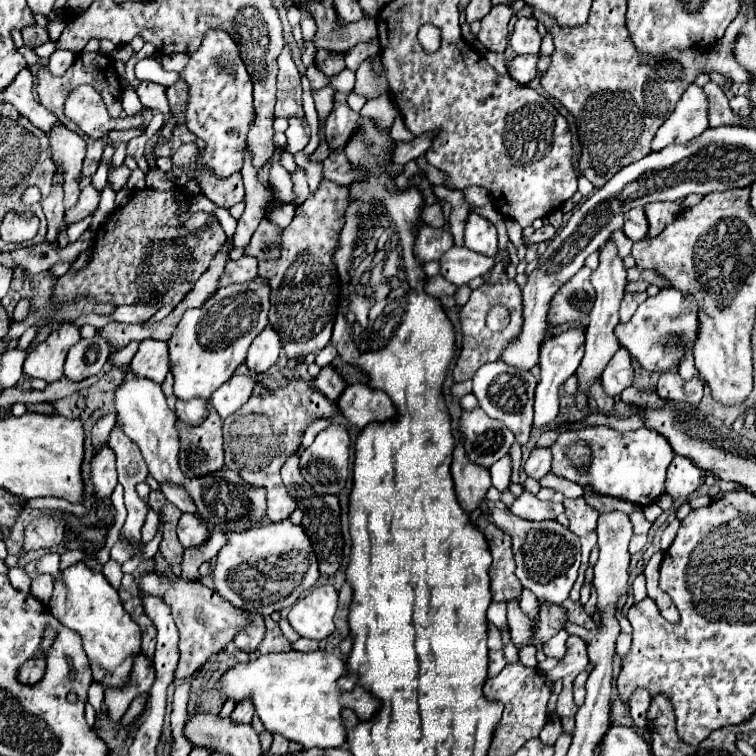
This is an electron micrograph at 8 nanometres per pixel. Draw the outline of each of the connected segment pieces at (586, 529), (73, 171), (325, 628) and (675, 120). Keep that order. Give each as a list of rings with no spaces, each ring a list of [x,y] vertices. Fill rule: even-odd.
[[[584,498],[578,500],[564,500],[566,506],[566,516],[570,520],[570,530],[580,538],[582,544],[582,564],[580,564],[580,576],[570,592],[570,600],[578,602],[580,600],[580,588],[584,584],[584,572],[588,568],[588,556],[590,550],[596,546],[596,520],[598,520],[598,512],[594,508],[590,508]]]
[[[62,122],[54,126],[48,138],[54,152],[54,162],[64,172],[64,206],[70,208],[76,204],[80,196],[78,178],[80,178],[82,160],[86,154],[86,144],[76,132],[70,132],[68,128],[64,128]]]
[[[316,586],[310,596],[298,600],[288,612],[290,626],[304,638],[322,642],[334,630],[334,614],[338,608],[338,592],[334,586]]]
[[[690,84],[682,94],[672,116],[658,128],[652,140],[652,152],[670,144],[682,144],[700,136],[708,128],[708,100],[698,84]]]

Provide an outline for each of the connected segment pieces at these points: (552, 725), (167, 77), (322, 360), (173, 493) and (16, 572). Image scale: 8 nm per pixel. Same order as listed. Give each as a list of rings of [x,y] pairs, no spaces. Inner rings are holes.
[[[552,716],[550,720],[548,720],[548,724],[542,728],[542,732],[540,732],[540,740],[542,742],[546,742],[546,744],[554,744],[556,742],[556,738],[562,734],[562,726],[560,726],[560,718],[556,718],[556,716]]]
[[[146,58],[146,60],[138,60],[136,64],[136,78],[138,80],[148,80],[148,82],[156,82],[162,86],[170,86],[176,80],[180,80],[180,76],[176,72],[166,72],[160,62],[156,58]]]
[[[329,343],[326,348],[323,348],[316,356],[315,363],[319,367],[323,367],[325,365],[331,364],[332,360],[336,358],[338,352],[336,352],[336,348]]]
[[[160,484],[160,488],[162,488],[162,494],[164,494],[174,506],[178,506],[182,512],[188,512],[188,514],[194,514],[194,516],[198,514],[194,500],[188,496],[188,492],[184,492],[184,488],[180,488],[180,486],[176,486],[176,484]]]
[[[8,568],[8,580],[10,580],[10,584],[12,584],[16,590],[30,592],[30,580],[28,580],[28,576],[24,574],[22,568]]]

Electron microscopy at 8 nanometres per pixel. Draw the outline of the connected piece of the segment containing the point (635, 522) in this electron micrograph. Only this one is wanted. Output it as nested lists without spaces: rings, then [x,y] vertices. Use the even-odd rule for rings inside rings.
[[[634,510],[634,512],[630,512],[628,514],[628,518],[632,520],[632,528],[634,528],[634,532],[636,534],[648,534],[648,530],[650,530],[650,522],[644,518],[644,514],[642,514],[642,510]]]

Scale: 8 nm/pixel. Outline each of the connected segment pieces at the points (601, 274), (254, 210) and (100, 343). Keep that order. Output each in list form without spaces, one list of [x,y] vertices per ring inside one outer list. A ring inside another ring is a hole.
[[[608,240],[602,248],[600,248],[600,264],[598,268],[592,272],[590,276],[590,282],[596,290],[596,300],[594,300],[594,308],[590,312],[590,322],[588,322],[588,330],[586,330],[586,354],[582,358],[582,364],[580,368],[576,370],[578,374],[578,380],[580,380],[580,390],[576,394],[576,402],[578,402],[578,408],[582,412],[586,412],[586,392],[590,388],[590,384],[600,378],[604,366],[610,362],[610,358],[614,356],[614,352],[620,348],[616,336],[614,336],[614,326],[618,324],[618,308],[620,308],[620,302],[622,302],[622,296],[624,296],[624,288],[626,288],[626,268],[624,268],[624,262],[622,258],[618,256],[618,248],[612,240]]]
[[[246,150],[246,160],[242,166],[242,176],[244,176],[244,186],[246,186],[246,210],[242,218],[238,220],[236,232],[234,232],[234,248],[246,248],[250,242],[252,232],[260,224],[260,220],[266,214],[266,204],[272,200],[272,190],[264,184],[258,182],[256,178],[256,168],[250,162],[250,152]]]
[[[94,336],[90,340],[80,340],[66,358],[64,376],[72,382],[82,382],[90,376],[96,376],[110,356],[110,346],[104,338]]]

